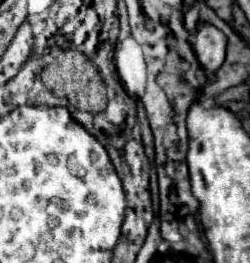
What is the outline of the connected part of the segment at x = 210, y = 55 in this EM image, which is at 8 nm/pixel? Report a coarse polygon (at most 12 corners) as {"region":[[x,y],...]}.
{"region":[[202,24],[192,40],[206,74],[226,58],[226,36]]}

